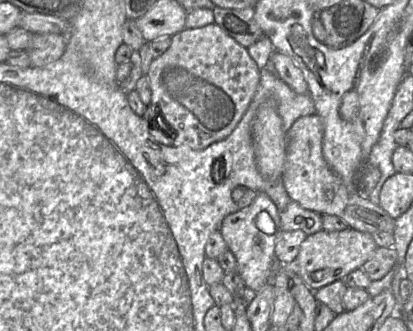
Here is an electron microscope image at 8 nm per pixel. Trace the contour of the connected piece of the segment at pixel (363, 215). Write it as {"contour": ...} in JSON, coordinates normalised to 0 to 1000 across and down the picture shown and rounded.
{"contour":[[[768,344],[722,356],[692,402],[692,474],[683,547],[705,604],[736,631],[772,647],[811,650],[845,689],[872,701],[896,710],[918,701],[952,704],[956,662],[918,619],[896,610],[891,595],[845,574],[797,505],[780,465],[782,405],[782,366]]]}

